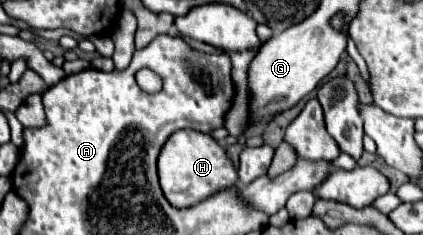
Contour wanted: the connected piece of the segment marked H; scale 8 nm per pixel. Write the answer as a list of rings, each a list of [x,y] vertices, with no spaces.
[[[179,130],[169,136],[159,154],[159,182],[165,198],[177,208],[189,208],[221,188],[237,184],[237,170],[225,148],[211,136],[197,130]]]

